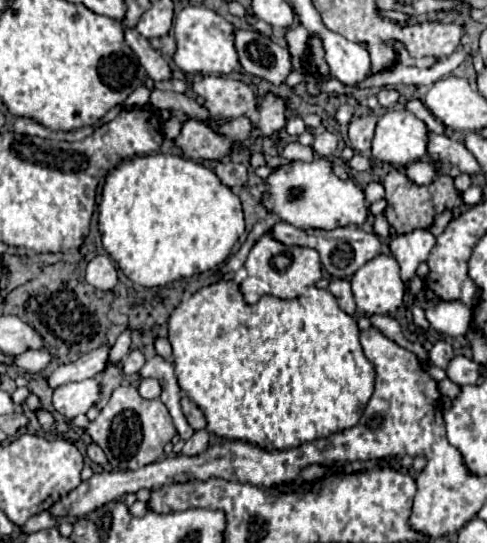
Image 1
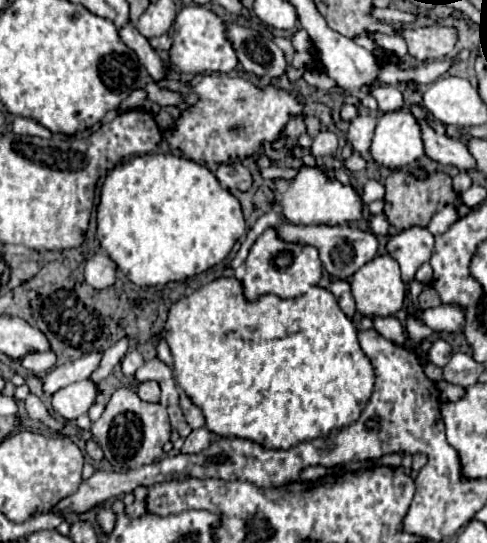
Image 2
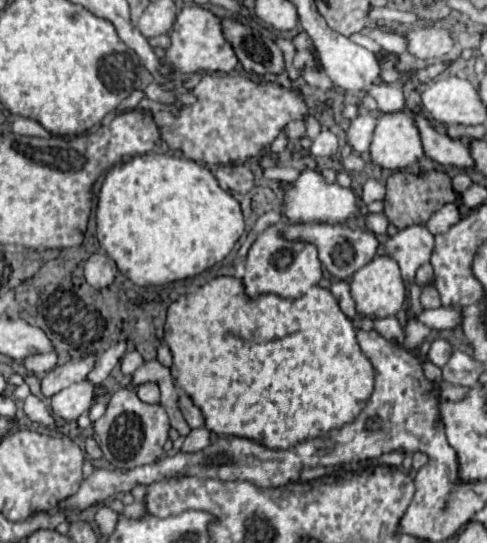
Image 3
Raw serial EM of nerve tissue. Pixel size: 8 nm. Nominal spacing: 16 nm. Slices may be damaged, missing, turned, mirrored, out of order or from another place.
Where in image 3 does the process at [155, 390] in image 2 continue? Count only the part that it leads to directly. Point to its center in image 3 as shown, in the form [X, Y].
[149, 393]

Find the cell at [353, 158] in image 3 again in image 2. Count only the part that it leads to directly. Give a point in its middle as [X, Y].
[357, 163]

